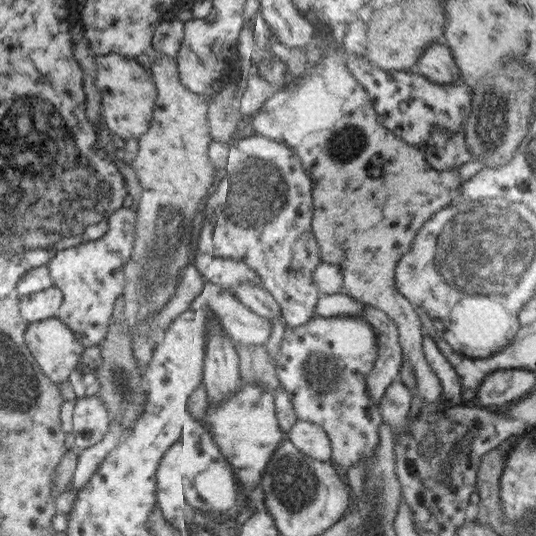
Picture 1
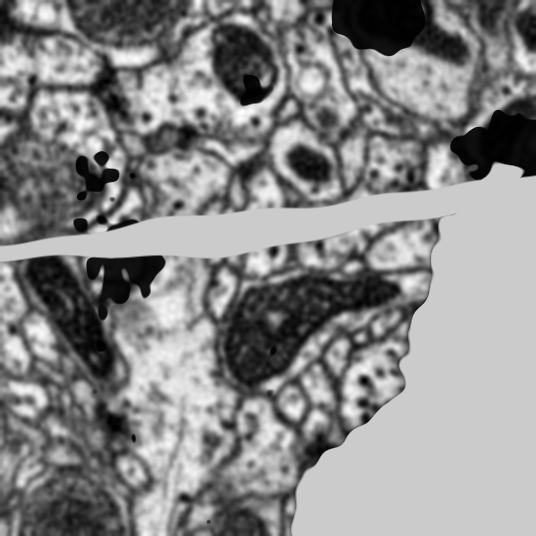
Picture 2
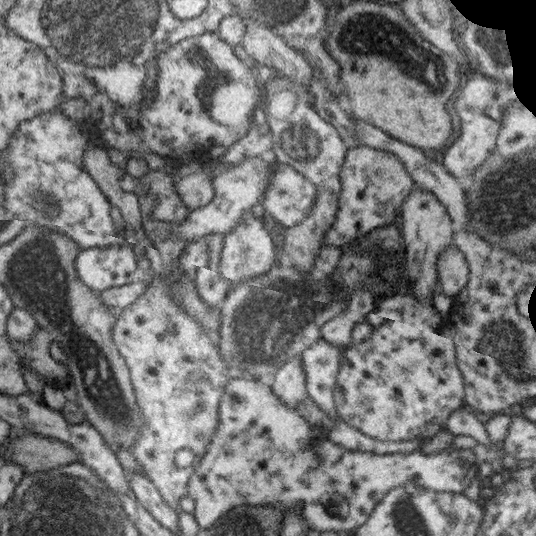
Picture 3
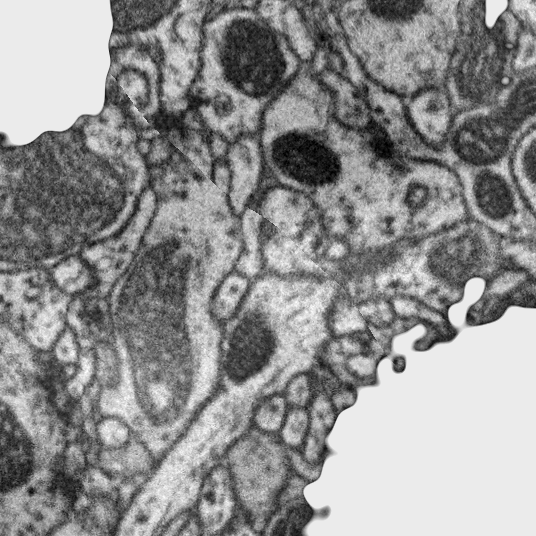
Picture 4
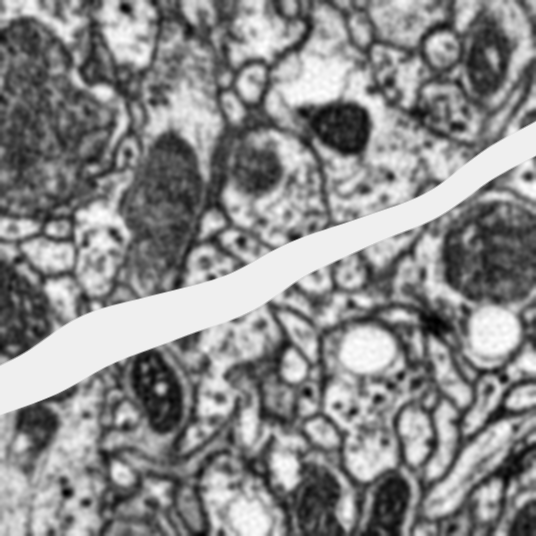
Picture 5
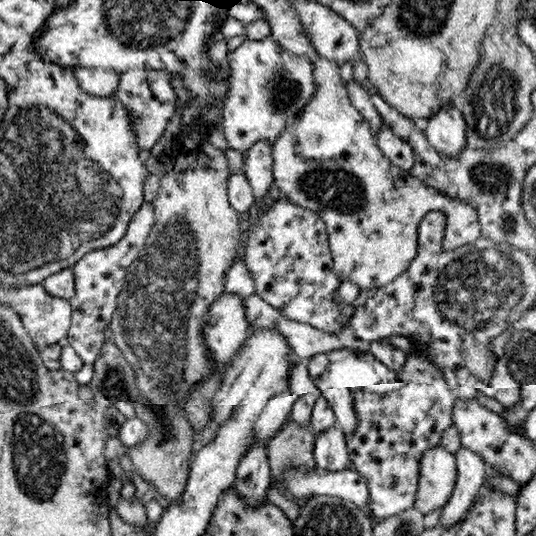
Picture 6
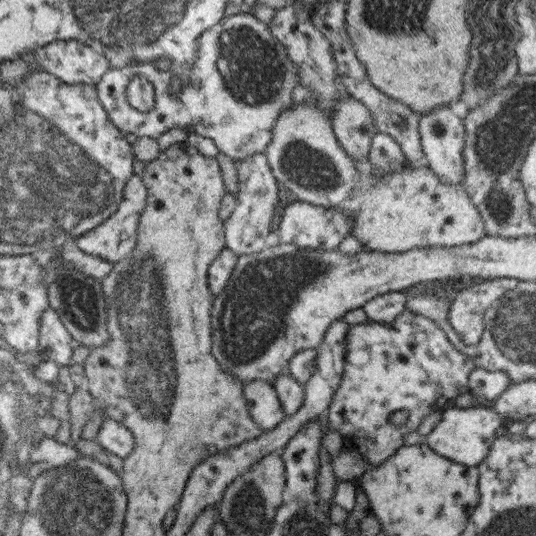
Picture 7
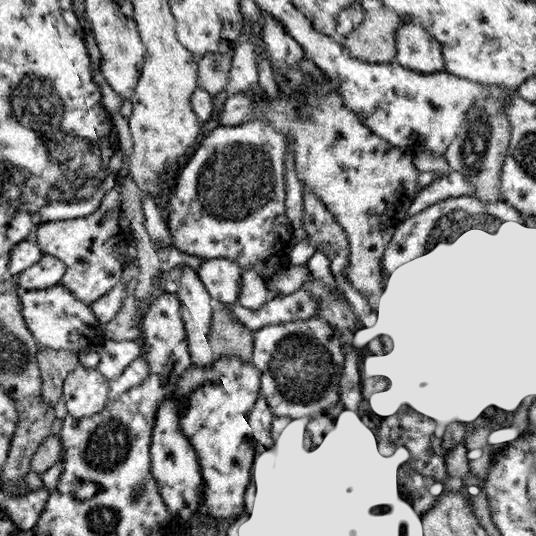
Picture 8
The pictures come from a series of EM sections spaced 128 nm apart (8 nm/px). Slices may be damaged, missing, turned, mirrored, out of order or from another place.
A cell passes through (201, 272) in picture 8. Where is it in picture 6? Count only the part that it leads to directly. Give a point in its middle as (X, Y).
(339, 396)

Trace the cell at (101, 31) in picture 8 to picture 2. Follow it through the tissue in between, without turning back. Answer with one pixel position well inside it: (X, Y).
(229, 75)

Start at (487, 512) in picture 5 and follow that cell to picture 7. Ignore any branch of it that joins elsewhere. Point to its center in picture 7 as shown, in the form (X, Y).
(422, 501)

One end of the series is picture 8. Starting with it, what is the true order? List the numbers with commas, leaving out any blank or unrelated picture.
8, 1, 5, 6, 4, 7, 2, 3

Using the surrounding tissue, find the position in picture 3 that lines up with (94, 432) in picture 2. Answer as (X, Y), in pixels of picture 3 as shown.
(88, 436)

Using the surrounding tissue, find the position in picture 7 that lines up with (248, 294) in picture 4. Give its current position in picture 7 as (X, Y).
(240, 285)

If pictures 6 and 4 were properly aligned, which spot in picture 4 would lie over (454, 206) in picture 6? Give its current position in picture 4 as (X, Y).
(438, 176)

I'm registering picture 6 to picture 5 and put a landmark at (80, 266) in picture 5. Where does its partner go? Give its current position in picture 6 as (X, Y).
(76, 322)

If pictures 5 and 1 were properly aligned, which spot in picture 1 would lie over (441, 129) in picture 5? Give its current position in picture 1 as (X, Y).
(440, 156)

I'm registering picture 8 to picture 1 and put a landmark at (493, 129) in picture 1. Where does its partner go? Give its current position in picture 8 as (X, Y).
(477, 127)

